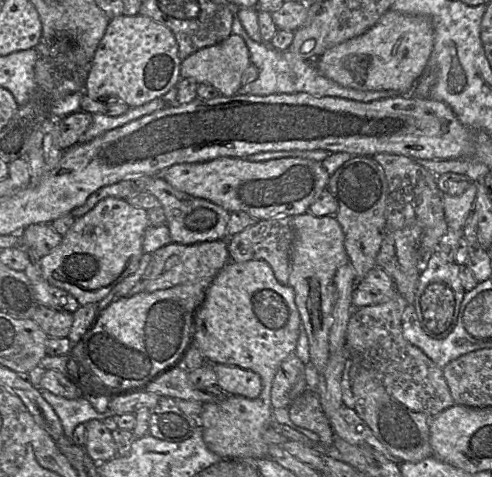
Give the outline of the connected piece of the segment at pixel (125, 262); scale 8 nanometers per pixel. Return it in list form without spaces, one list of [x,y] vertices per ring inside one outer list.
[[[104,198],[85,215],[75,218],[73,225],[62,237],[59,245],[49,254],[41,257],[43,276],[51,285],[73,295],[80,306],[99,303],[118,283],[137,270],[144,254],[142,241],[148,226],[148,210],[134,207],[125,199]]]

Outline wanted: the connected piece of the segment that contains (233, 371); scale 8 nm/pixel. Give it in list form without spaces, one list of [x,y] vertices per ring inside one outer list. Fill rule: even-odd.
[[[213,364],[217,376],[217,387],[226,394],[242,396],[248,399],[257,398],[262,390],[260,376],[238,366]]]

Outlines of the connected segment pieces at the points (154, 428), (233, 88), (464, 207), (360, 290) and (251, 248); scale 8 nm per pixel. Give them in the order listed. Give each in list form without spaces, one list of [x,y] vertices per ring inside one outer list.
[[[161,397],[151,409],[149,434],[167,442],[182,442],[190,438],[198,418],[183,413],[171,397]]]
[[[231,34],[224,41],[203,48],[182,60],[180,75],[181,79],[192,78],[198,84],[210,84],[215,87],[222,96],[233,96],[236,95],[242,87],[242,74],[250,65],[250,54],[245,41],[240,36]]]
[[[476,182],[469,183],[464,192],[458,196],[442,194],[443,211],[448,228],[462,230],[471,214],[476,196]]]
[[[381,267],[372,268],[359,280],[352,293],[353,308],[385,303],[395,296],[397,290],[393,279]]]
[[[293,216],[258,220],[255,224],[228,238],[228,251],[231,261],[241,263],[251,260],[264,260],[271,266],[278,282],[287,285],[295,238],[295,232],[291,226],[291,217]]]

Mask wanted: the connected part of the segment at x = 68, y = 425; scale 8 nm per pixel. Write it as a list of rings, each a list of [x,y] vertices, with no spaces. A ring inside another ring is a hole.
[[[40,389],[40,393],[55,410],[60,418],[66,437],[71,440],[77,425],[86,423],[92,419],[102,421],[105,418],[115,415],[112,409],[107,409],[104,412],[97,411],[85,395],[76,399],[67,399],[55,395],[46,389]]]

